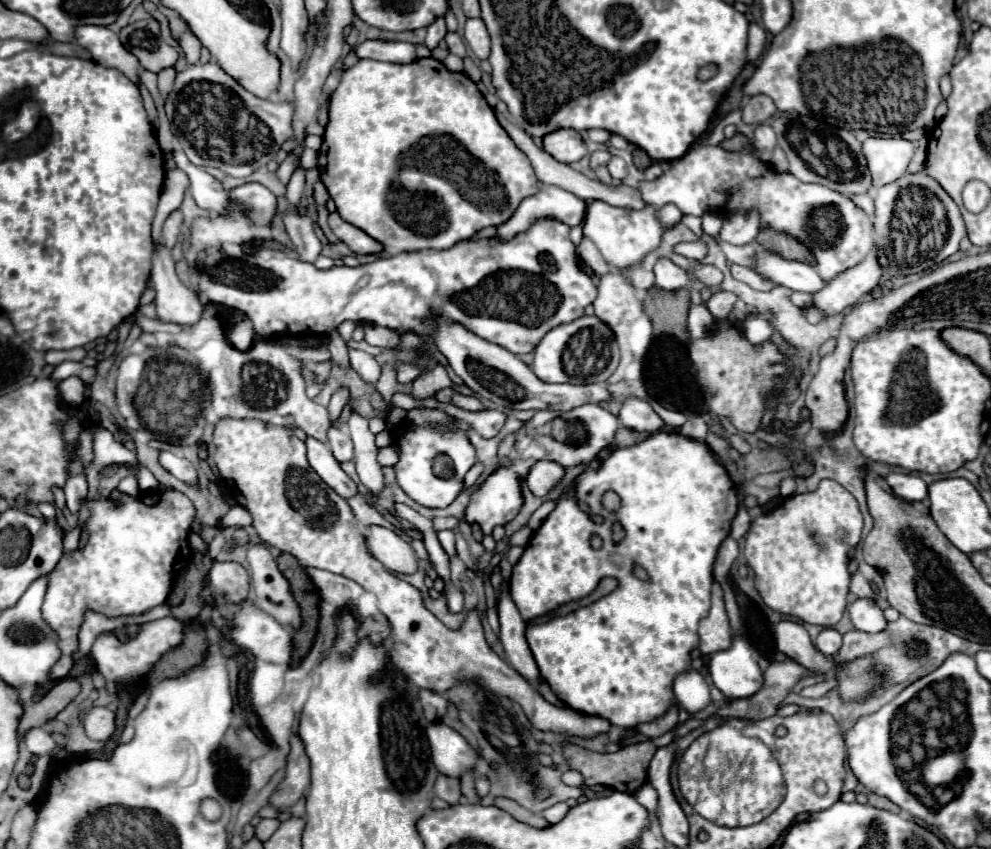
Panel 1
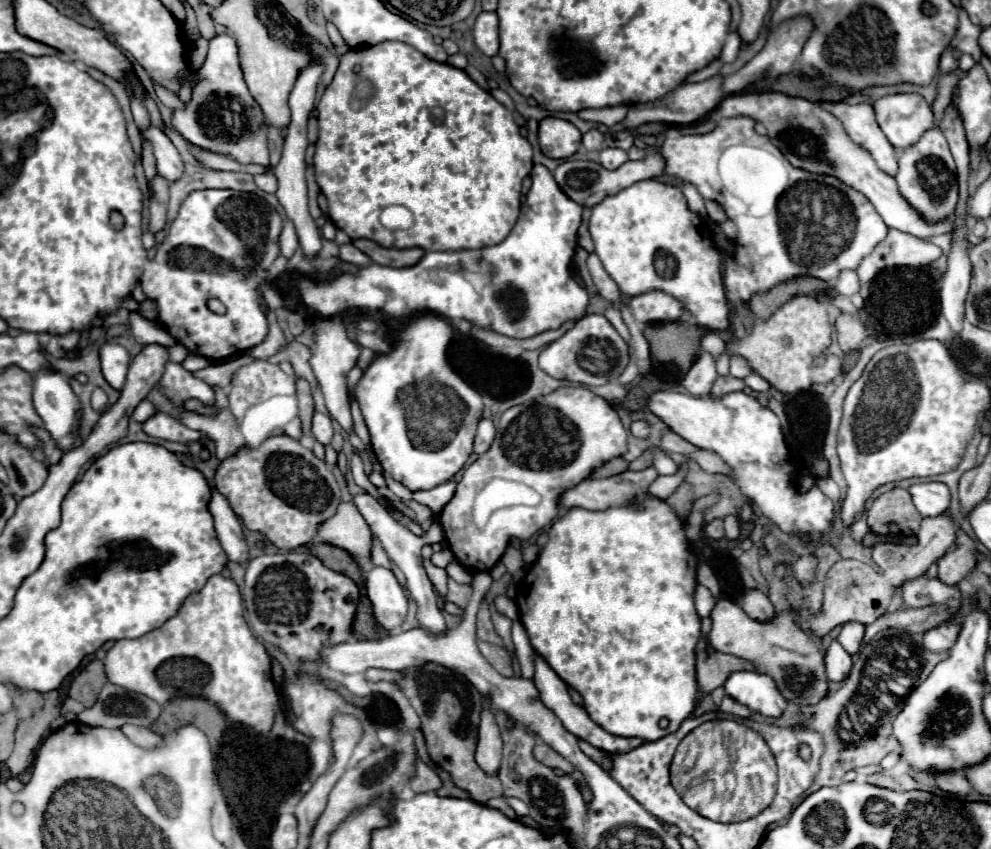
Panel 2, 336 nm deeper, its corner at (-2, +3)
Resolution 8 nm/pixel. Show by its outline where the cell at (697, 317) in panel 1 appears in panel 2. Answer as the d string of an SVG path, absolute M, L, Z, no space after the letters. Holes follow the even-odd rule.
M702 353L696 359L696 363L692 365L692 369L686 373L686 377L682 379L682 385L688 393L702 397L702 395L708 395L712 391L716 377L718 377L716 361L708 353Z

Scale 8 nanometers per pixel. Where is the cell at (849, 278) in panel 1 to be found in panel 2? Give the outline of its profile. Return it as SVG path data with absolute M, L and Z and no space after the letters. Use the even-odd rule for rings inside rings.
M890 229L888 237L862 259L856 269L862 283L874 279L874 275L888 267L924 267L934 263L942 255L942 249L920 237Z

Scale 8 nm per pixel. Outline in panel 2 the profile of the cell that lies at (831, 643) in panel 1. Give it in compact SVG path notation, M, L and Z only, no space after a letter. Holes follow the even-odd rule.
M830 641L826 649L826 673L830 681L844 681L850 675L852 657L838 641Z

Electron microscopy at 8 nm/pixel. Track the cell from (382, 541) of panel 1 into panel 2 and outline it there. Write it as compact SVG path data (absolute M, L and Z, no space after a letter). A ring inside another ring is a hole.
M352 501L340 503L336 515L320 523L316 541L346 549L352 557L366 557L372 549L372 531Z

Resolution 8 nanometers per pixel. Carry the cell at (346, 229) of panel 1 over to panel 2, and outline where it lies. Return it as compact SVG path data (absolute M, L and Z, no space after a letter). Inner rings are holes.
M358 239L354 241L354 245L364 251L374 263L380 265L388 265L388 267L410 267L412 263L418 263L420 257L424 255L422 249L412 247L412 249L386 249L380 247L368 239Z

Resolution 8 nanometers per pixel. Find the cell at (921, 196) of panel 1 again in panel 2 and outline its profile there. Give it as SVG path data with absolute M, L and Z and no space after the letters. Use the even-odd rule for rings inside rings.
M938 127L928 129L912 147L906 147L898 157L898 187L900 193L908 199L912 207L920 211L920 215L928 221L938 221L954 213L958 203L958 175L954 157L948 149L948 143Z

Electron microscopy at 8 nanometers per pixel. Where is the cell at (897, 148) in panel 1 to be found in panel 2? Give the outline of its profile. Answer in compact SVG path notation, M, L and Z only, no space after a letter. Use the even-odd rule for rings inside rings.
M896 93L896 95L884 95L878 101L874 101L874 111L876 111L876 121L888 141L896 149L906 149L912 143L920 139L924 131L934 127L934 113L932 107L926 103L926 99L918 93Z

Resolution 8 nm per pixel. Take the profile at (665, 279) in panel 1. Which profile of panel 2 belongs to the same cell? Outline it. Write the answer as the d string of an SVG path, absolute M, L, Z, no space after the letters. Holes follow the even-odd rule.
M650 291L644 295L632 297L630 309L634 311L634 317L640 323L678 321L678 317L684 313L682 305L674 297L666 295L664 291Z

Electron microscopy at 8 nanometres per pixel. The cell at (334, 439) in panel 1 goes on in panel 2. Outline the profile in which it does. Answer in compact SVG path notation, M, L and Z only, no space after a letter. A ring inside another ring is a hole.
M314 413L312 417L312 435L322 443L322 445L328 445L332 441L332 423L330 423L330 417L324 415L324 413Z

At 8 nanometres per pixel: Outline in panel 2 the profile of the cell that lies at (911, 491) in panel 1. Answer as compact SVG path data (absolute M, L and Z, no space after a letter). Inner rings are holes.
M916 483L908 491L922 517L942 515L950 507L950 489L944 483Z

